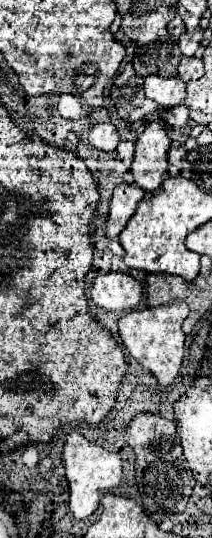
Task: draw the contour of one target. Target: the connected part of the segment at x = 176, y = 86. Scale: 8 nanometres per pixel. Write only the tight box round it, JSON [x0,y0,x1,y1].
[144,75,186,109]

